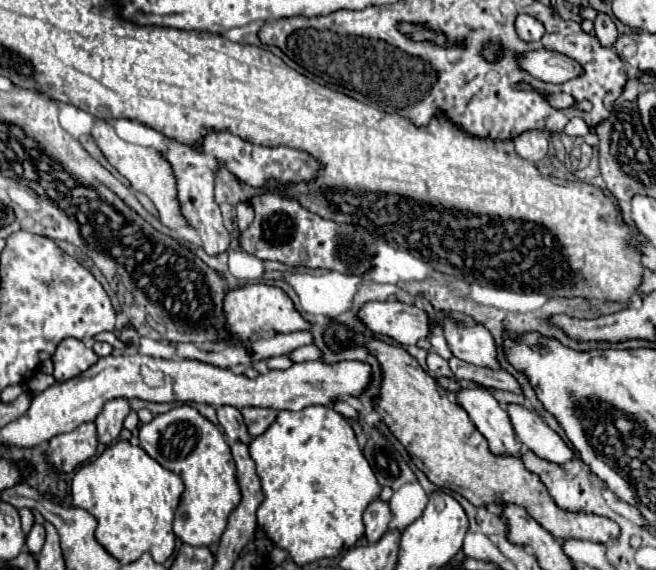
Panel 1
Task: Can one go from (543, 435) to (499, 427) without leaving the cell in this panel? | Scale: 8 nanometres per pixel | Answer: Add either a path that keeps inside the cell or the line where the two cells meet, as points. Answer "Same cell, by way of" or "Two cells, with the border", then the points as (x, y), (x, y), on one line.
Two cells, with the border (505, 409), (505, 412), (508, 414), (509, 417), (509, 422), (512, 423), (515, 438), (517, 438), (517, 440), (521, 442), (523, 447)

